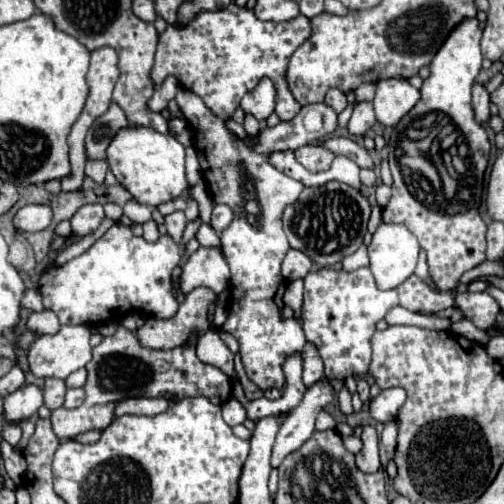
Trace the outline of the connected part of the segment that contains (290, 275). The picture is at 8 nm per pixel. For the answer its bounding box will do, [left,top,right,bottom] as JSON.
[282,250,312,282]

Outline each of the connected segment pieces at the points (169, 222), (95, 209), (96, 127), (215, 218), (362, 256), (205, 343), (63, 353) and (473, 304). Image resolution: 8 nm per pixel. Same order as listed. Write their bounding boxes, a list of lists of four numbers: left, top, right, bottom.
[[166,210,186,242],[72,204,104,236],[86,104,128,160],[210,204,234,232],[342,246,368,270],[196,330,238,382],[28,326,92,378],[454,292,500,330]]

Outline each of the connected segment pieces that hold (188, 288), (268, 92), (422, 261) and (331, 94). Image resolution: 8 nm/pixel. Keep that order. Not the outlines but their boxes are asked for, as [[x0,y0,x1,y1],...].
[[180,248,230,296],[242,78,276,120],[415,250,435,288],[324,88,348,114]]

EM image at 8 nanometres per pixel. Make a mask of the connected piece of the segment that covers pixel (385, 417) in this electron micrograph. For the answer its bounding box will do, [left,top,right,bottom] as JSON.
[370,386,406,422]

